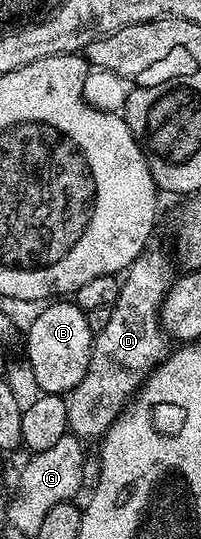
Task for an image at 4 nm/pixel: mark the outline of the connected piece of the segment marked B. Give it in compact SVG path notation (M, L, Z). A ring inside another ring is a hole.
M49 301L45 307L29 323L29 332L25 335L25 355L29 358L29 371L37 382L37 391L47 395L68 396L83 381L83 373L87 373L87 365L93 352L94 332L87 325L85 312L73 301Z

